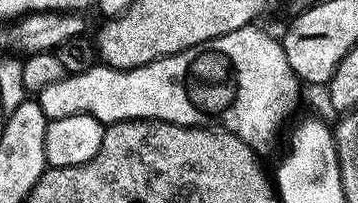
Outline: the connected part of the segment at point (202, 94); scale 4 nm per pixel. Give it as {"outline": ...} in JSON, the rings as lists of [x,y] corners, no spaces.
{"outline":[[[253,25],[243,27],[234,33],[230,33],[226,37],[218,37],[214,41],[206,41],[202,45],[198,45],[194,49],[186,49],[177,55],[171,55],[168,59],[159,59],[150,65],[146,65],[142,69],[134,69],[133,71],[115,71],[113,67],[97,65],[82,72],[80,75],[68,75],[56,84],[50,85],[38,95],[40,108],[46,113],[49,121],[61,119],[62,117],[74,117],[75,115],[89,115],[94,117],[98,122],[111,125],[114,123],[131,123],[137,119],[151,119],[158,123],[173,123],[179,127],[203,127],[205,129],[223,129],[229,135],[236,135],[257,153],[265,153],[276,143],[276,138],[280,135],[280,130],[284,127],[284,122],[291,117],[296,111],[296,106],[300,103],[300,87],[302,88],[301,80],[296,78],[294,69],[290,65],[290,61],[284,52],[283,42],[279,38],[276,39],[272,35],[267,35],[264,31],[259,31],[259,26]]]}

